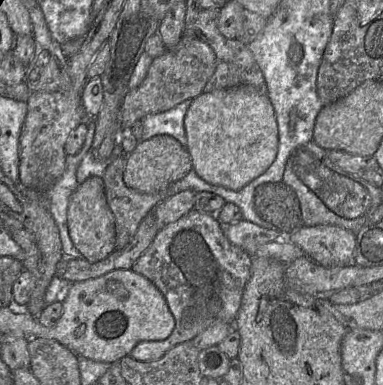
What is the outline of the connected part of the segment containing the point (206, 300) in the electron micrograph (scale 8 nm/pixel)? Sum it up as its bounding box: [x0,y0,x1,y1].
[130,209,253,361]

